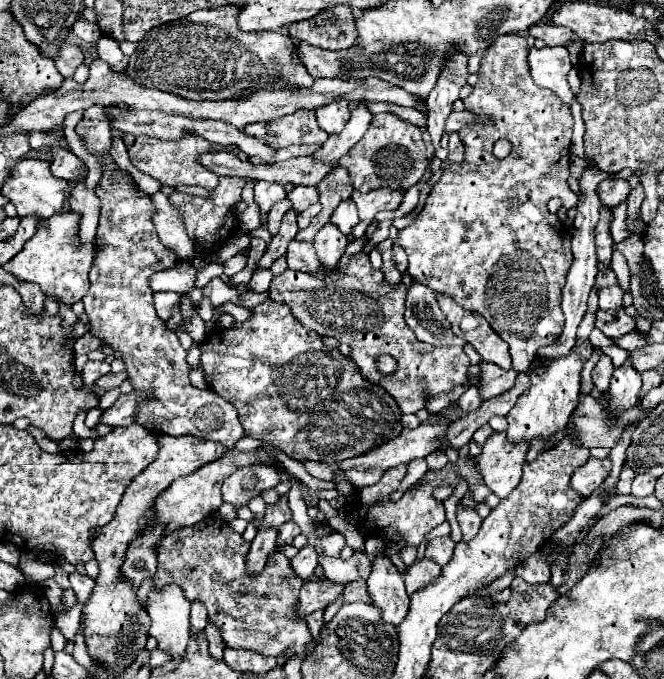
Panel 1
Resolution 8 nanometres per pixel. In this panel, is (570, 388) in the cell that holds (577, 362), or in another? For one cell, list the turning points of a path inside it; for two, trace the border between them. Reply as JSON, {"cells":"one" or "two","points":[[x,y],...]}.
{"cells":"one","points":[[572,375]]}

